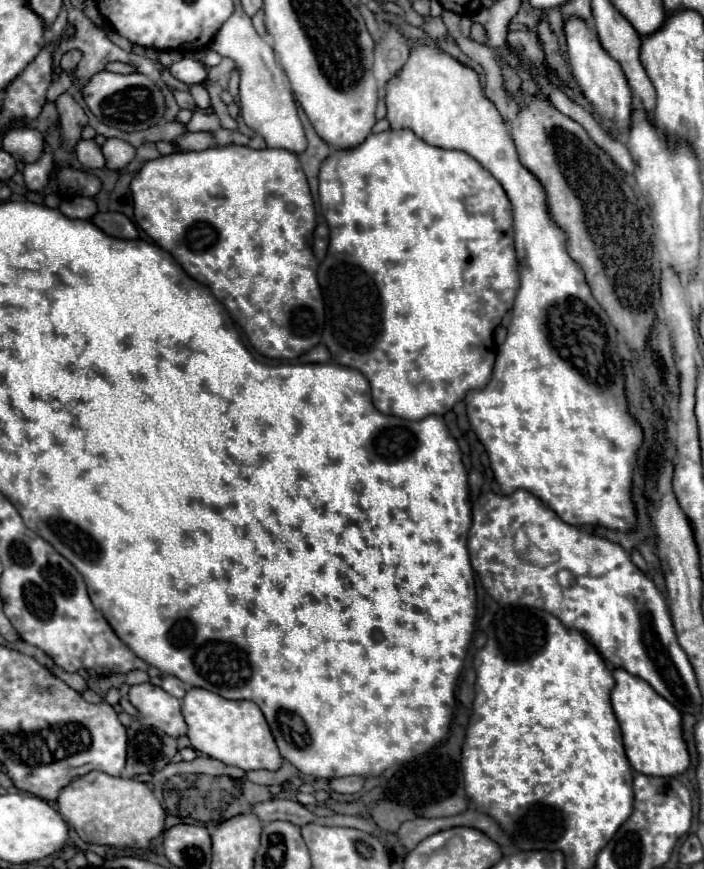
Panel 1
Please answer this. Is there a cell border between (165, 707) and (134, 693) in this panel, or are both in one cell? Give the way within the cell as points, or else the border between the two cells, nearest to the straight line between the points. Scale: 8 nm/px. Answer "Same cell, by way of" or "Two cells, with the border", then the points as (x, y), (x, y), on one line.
Same cell, by way of (163, 701)

